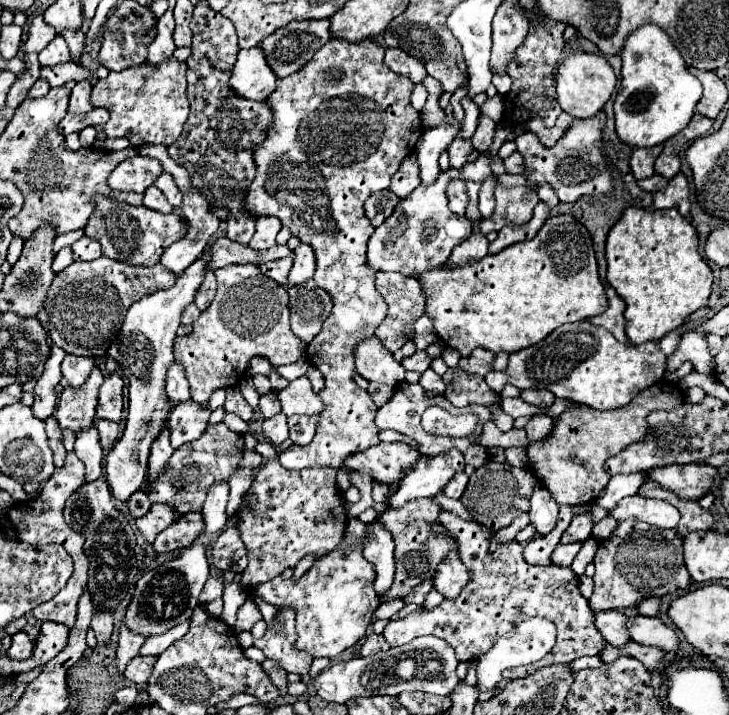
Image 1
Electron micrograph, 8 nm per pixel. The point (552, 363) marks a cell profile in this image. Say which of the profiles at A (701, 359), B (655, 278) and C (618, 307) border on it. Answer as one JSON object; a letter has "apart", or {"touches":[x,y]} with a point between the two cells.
{"A":{"touches":[666,366]},"B":{"touches":[643,342]},"C":{"touches":[607,330]}}

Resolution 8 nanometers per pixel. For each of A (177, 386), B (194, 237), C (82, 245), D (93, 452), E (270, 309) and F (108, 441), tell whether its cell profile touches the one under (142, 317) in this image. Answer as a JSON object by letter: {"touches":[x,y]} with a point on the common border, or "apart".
{"A":{"touches":[165,379]},"B":{"touches":[193,261]},"C":"apart","D":{"touches":[102,466]},"E":{"touches":[172,348]},"F":{"touches":[111,447]}}

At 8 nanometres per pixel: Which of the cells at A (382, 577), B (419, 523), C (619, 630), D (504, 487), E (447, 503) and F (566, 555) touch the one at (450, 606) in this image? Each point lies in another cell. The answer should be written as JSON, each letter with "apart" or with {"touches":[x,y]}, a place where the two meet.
{"A":"apart","B":{"touches":[455,539]},"C":{"touches":[597,628]},"D":{"touches":[482,524]},"E":{"touches":[456,514]},"F":{"touches":[561,565]}}

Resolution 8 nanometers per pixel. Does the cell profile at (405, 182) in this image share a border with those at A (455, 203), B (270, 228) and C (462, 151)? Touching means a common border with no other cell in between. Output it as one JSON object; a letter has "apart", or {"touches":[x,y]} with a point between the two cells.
{"A":"apart","B":"apart","C":"apart"}

